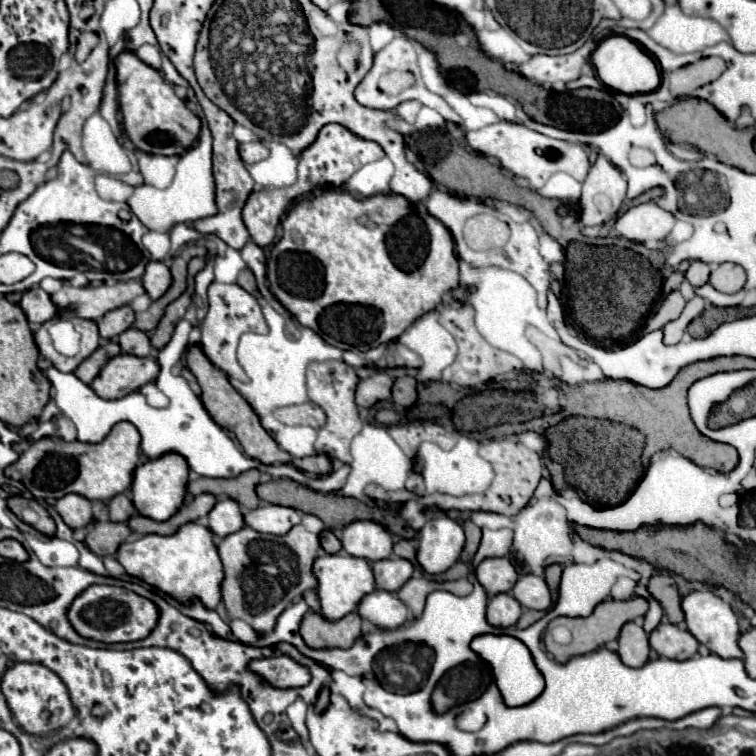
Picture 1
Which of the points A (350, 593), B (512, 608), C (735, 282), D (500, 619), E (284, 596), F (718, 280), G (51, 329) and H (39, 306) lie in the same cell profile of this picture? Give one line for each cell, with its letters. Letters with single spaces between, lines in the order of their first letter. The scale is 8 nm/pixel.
A
B D
C F
E
G
H

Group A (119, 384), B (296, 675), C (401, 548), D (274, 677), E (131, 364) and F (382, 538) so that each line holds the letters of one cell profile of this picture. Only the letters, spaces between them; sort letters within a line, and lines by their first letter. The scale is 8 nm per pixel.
A E
B D
C
F

